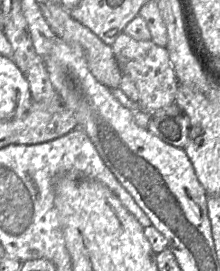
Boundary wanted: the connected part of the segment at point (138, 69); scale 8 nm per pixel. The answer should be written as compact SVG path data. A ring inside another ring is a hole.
M122 32L111 46L122 75L127 75L139 91L142 110L153 113L175 103L179 81L171 65L166 47L156 45L151 39L138 41Z

